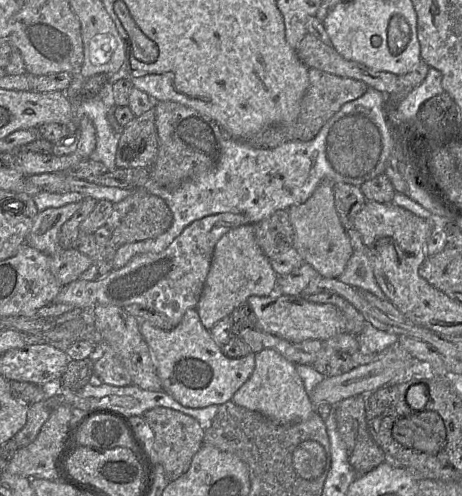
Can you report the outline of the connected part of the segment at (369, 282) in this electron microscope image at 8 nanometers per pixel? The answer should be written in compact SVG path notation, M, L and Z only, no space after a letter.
M353 252L345 270L337 279L356 289L368 291L379 299L387 299L376 282L369 256L361 252Z

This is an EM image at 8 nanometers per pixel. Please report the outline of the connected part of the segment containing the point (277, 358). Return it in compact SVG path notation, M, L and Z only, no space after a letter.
M263 349L255 354L255 368L249 379L235 392L231 401L250 411L256 411L281 424L307 420L315 407L299 376L296 364L288 361L273 349Z

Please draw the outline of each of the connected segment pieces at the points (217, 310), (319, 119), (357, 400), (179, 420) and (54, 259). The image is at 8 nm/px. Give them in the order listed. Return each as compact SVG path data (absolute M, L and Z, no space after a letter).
M254 224L241 225L224 234L215 245L210 269L196 306L201 323L207 330L231 315L250 296L269 296L277 291L278 275L256 243L254 234Z
M308 68L309 86L300 104L300 113L291 124L275 124L263 128L244 141L254 148L275 148L290 141L310 141L342 105L361 97L368 86L360 80L339 77L315 68Z
M371 393L349 397L336 405L337 427L345 443L348 460L364 476L387 460L386 453L373 440L366 422L366 398Z
M166 407L148 410L142 417L154 433L154 450L167 479L176 480L188 471L194 455L202 447L205 430L195 418Z
M76 247L48 256L50 256L50 270L61 286L78 280L94 262Z

